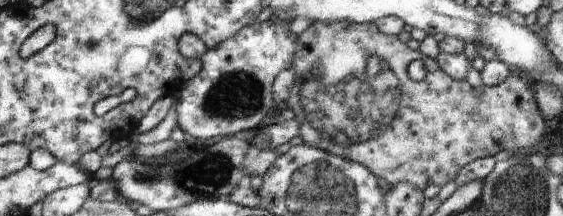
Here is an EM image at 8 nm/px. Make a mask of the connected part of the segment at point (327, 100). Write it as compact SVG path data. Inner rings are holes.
M342 20L334 23L322 23L314 21L300 35L299 50L297 50L292 60L290 69L294 72L294 83L290 88L290 95L285 102L288 102L289 110L292 110L296 115L294 119L300 124L298 136L304 140L305 145L318 147L319 150L327 151L332 155L337 155L341 158L350 159L353 162L359 163L361 166L367 167L371 174L389 185L396 185L401 181L412 184L420 191L424 191L429 185L438 184L442 187L447 185L450 180L456 178L458 170L472 162L472 160L483 159L486 157L494 157L494 155L504 150L514 151L514 148L532 148L540 142L546 126L544 126L544 118L534 102L534 96L528 88L530 76L520 76L519 71L512 71L509 78L499 86L488 87L482 85L478 88L473 88L465 79L464 81L456 81L450 75L440 69L435 59L429 58L422 52L411 50L406 43L401 42L396 35L384 35L378 31L378 28L373 23L356 23L350 20ZM420 59L426 65L428 73L424 80L417 82L409 78L407 75L407 67L412 60Z

